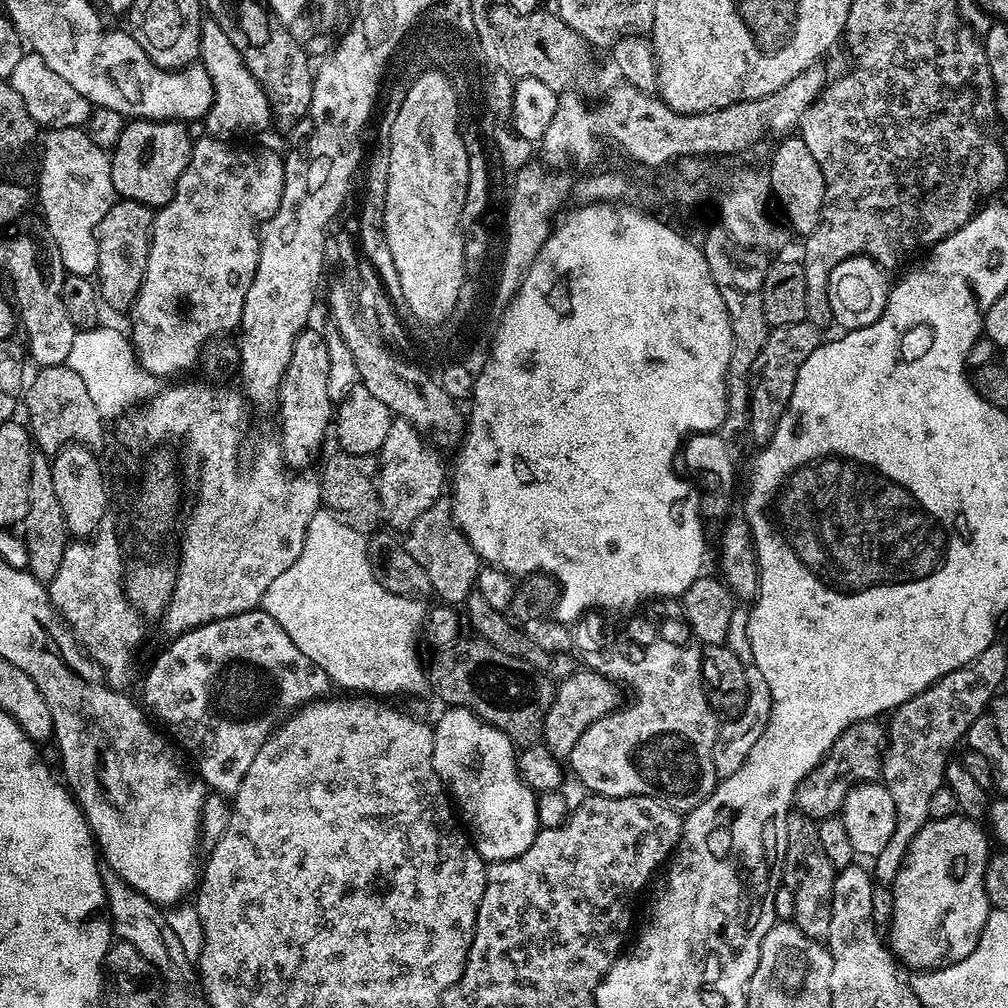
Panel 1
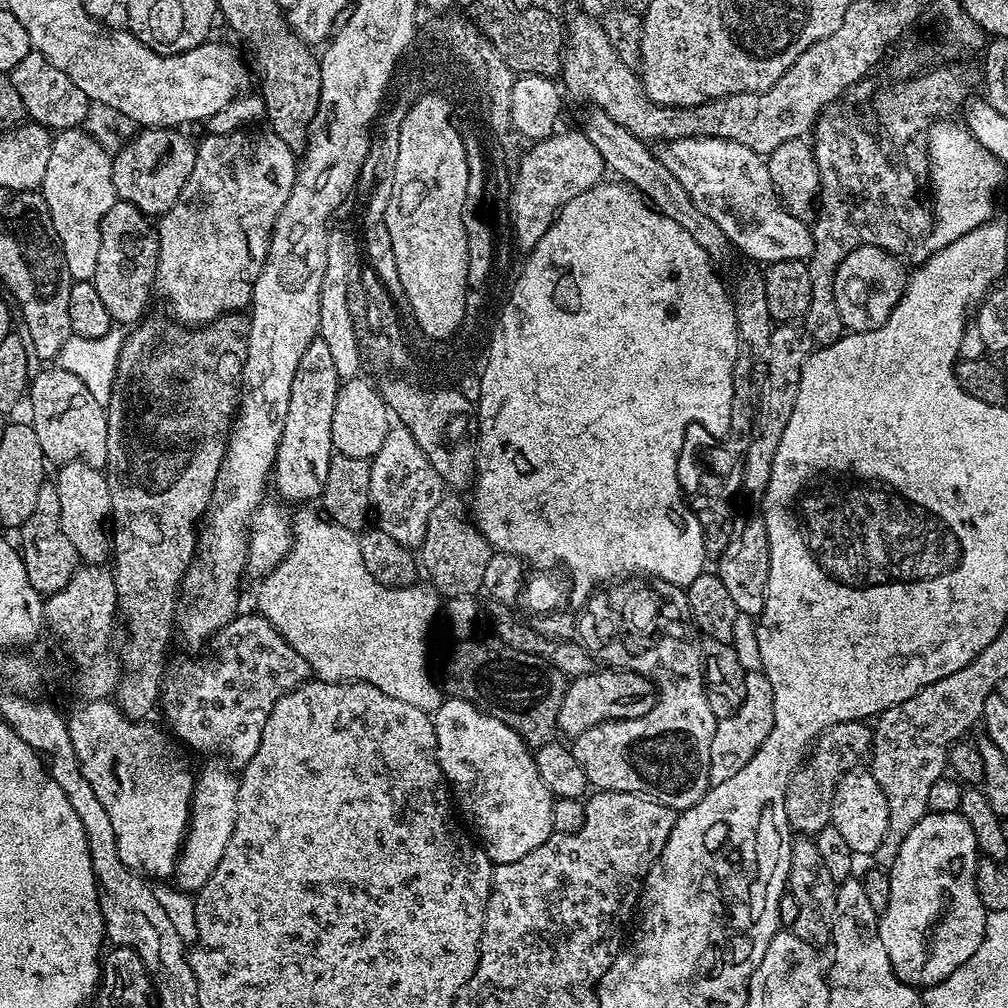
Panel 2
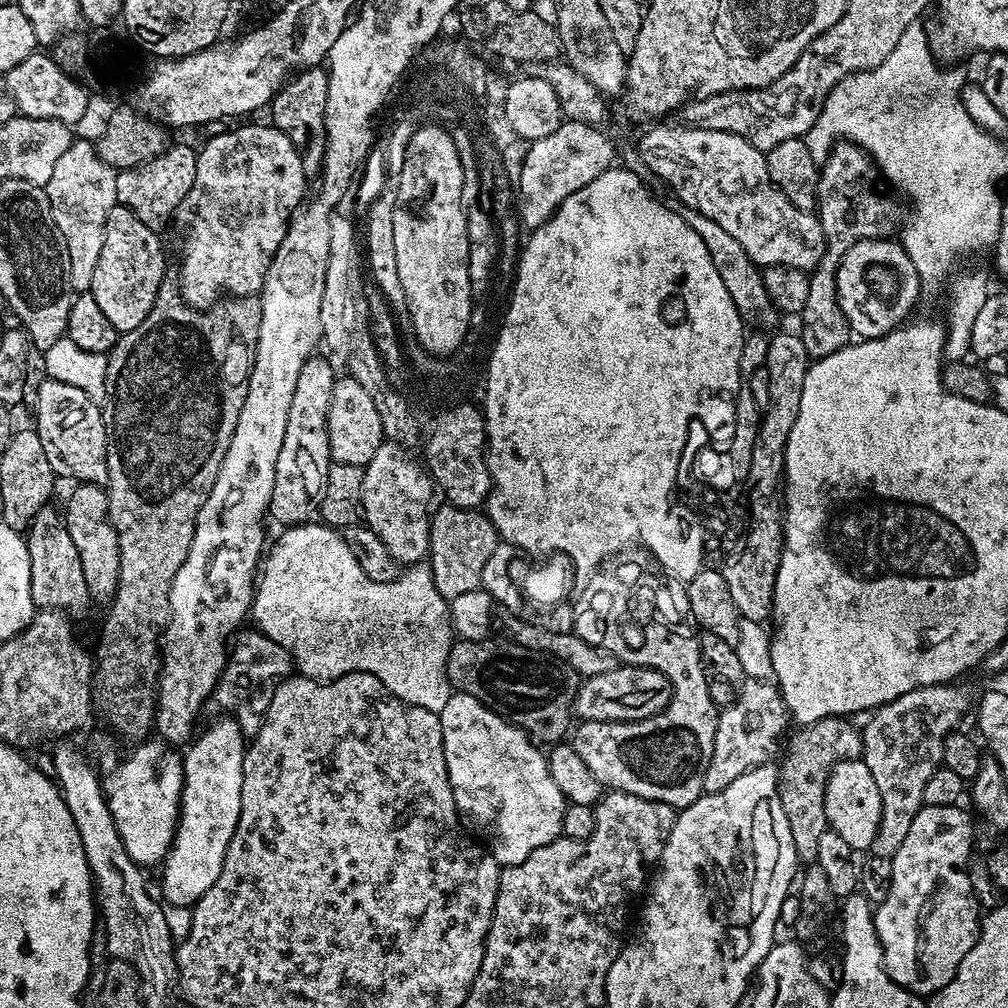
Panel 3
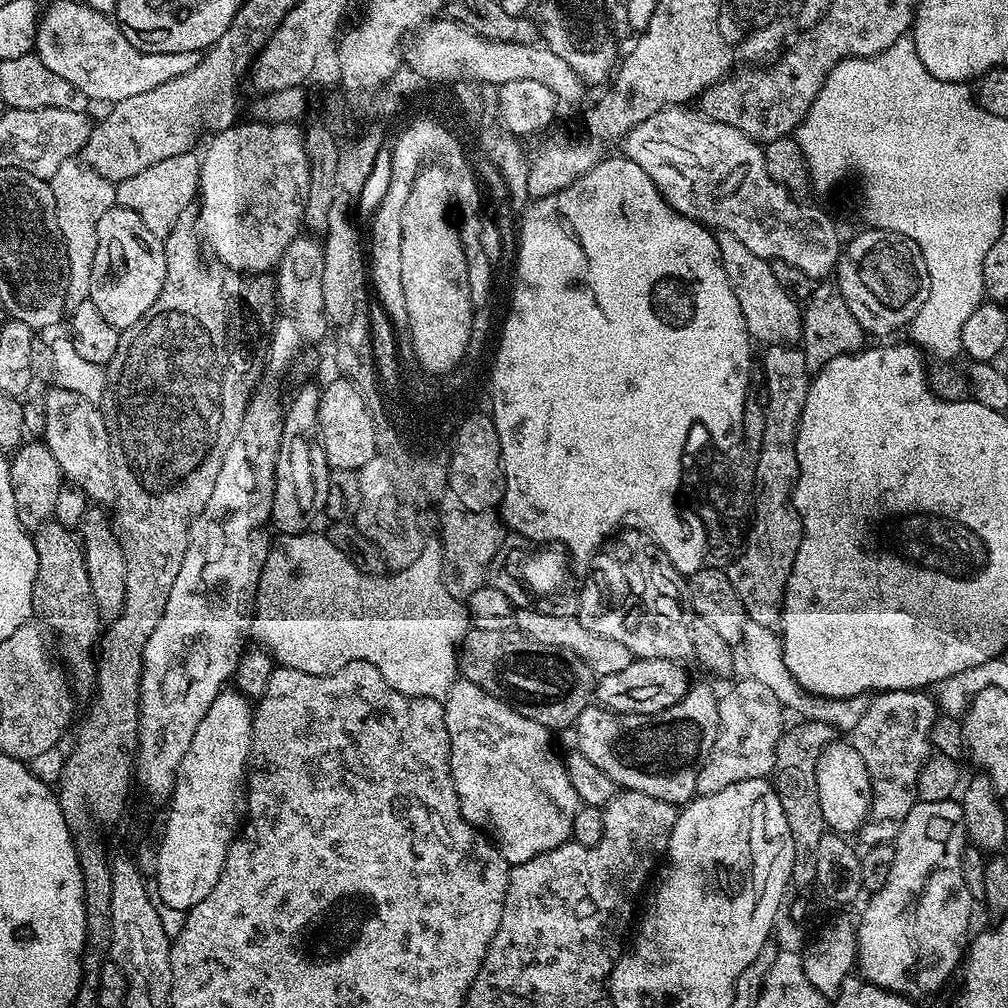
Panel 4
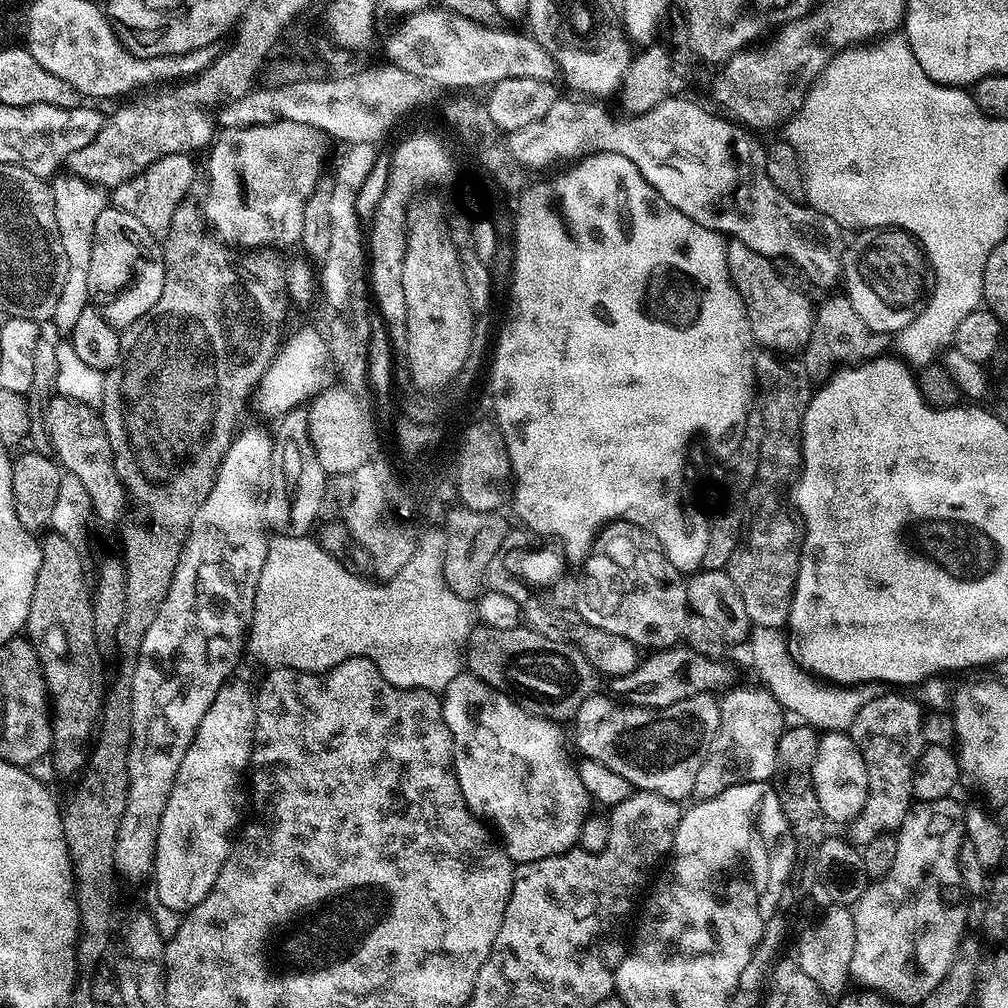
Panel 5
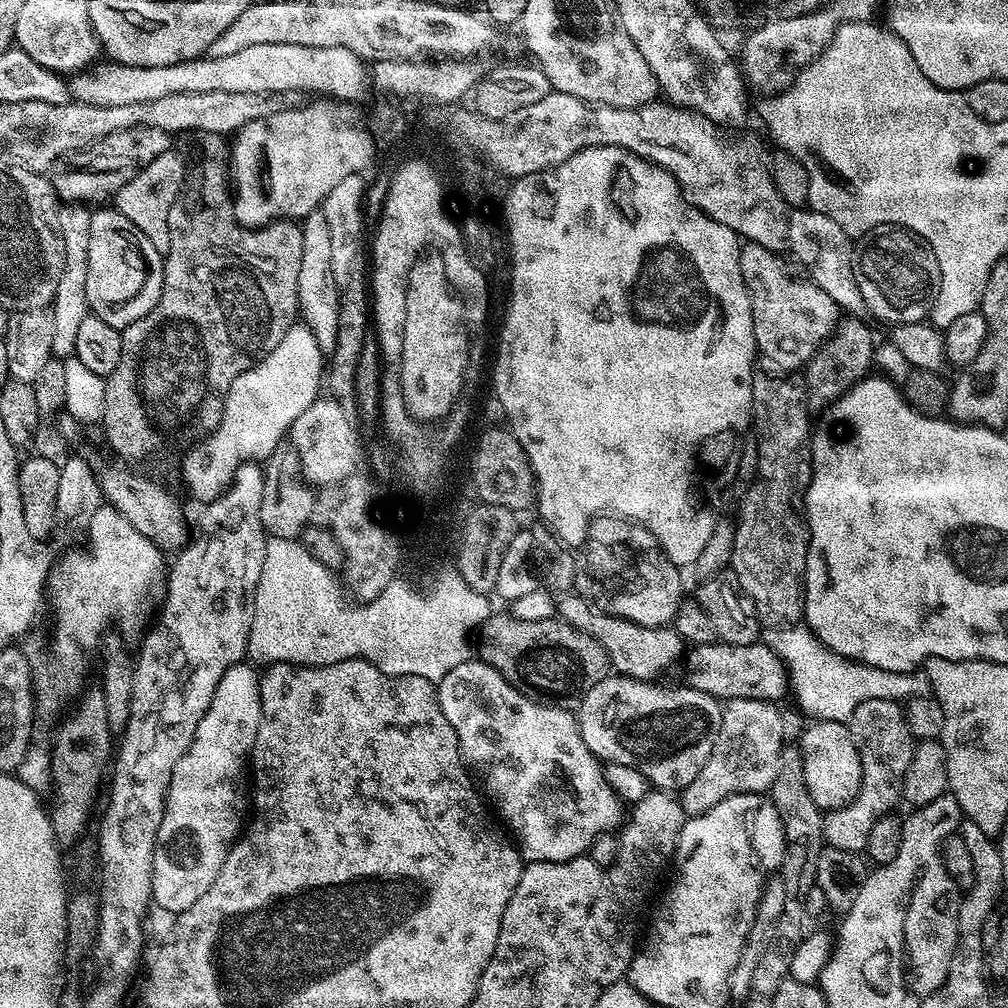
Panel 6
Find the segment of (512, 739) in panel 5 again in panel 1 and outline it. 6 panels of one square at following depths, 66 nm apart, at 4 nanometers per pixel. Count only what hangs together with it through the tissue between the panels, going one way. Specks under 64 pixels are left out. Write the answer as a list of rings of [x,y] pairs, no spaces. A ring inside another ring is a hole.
[[[448,706],[443,711],[444,713],[434,720],[432,734],[434,738],[434,754],[432,755],[434,770],[450,793],[451,799],[458,809],[459,819],[470,837],[476,853],[485,862],[517,860],[523,852],[530,850],[537,832],[541,829],[536,805],[538,796],[520,776],[517,745],[513,744],[511,738],[506,734],[502,734],[502,730],[485,724],[468,708]]]

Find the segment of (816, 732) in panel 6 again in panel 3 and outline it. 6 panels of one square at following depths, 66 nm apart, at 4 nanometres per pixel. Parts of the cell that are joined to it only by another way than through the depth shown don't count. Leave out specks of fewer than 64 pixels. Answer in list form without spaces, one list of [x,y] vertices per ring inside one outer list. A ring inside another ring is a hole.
[[[845,758],[839,760],[832,768],[830,778],[826,782],[826,818],[828,819],[829,829],[837,832],[857,854],[871,849],[882,818],[882,794],[878,794],[874,774],[870,774],[870,766],[866,766],[864,759],[851,760],[851,758]]]

